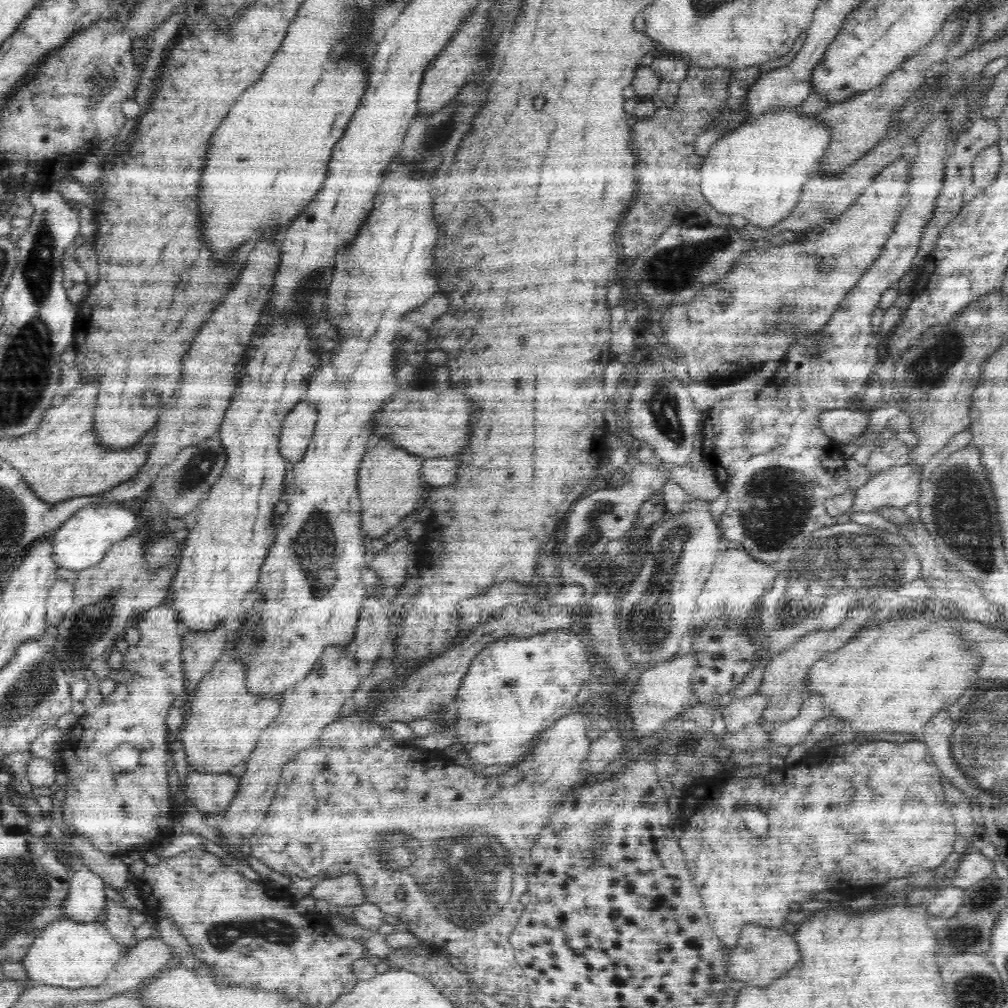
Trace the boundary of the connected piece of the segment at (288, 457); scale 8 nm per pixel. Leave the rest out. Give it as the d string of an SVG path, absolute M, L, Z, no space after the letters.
M306 400L286 415L279 438L279 451L286 461L296 464L308 448L317 423L317 410Z

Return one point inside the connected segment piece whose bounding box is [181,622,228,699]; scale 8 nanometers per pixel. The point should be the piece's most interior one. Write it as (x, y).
(200, 651)

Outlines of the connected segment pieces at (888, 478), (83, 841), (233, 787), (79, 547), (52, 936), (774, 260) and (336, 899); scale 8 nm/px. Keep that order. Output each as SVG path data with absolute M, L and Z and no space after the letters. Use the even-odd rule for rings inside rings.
M905 464L879 472L869 478L867 483L854 492L854 504L850 513L877 512L885 506L908 506L920 498L920 476L922 468Z
M73 827L71 832L72 838L69 837L67 840L80 853L82 865L103 878L106 886L111 886L117 892L124 890L126 883L129 881L129 871L125 857L101 853L88 837L75 834Z
M192 772L186 778L186 785L181 786L184 796L200 812L222 816L239 789L240 778L231 774L203 774Z
M116 504L90 505L73 514L55 530L52 538L52 557L59 567L81 571L97 565L115 542L124 540L140 527L137 510Z
M64 918L51 922L40 931L22 963L28 973L28 979L33 984L79 989L100 986L111 973L115 964L125 956L125 953L126 949L112 938L111 932L103 923L98 921L81 923Z
M900 158L886 166L870 184L870 188L864 190L864 194L838 218L838 222L830 222L830 228L820 230L822 236L816 234L814 242L800 242L792 237L790 244L772 246L744 252L732 270L717 284L705 287L700 294L696 294L690 302L672 306L664 310L660 318L665 336L664 344L676 352L677 362L670 363L670 368L682 382L702 382L710 376L718 376L720 372L734 371L742 366L756 366L756 362L770 362L770 360L782 360L788 346L798 342L800 338L821 331L832 318L844 297L857 285L862 275L874 264L880 252L884 250L890 234L894 232L896 218L902 210L902 200L908 194L908 172L910 160ZM816 256L822 256L828 268L816 268Z
M356 874L326 877L316 886L312 887L308 894L316 899L324 899L344 907L356 907L366 903L364 889L360 887L360 877Z

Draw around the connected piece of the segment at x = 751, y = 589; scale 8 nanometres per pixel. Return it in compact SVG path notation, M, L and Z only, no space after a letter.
M739 543L730 544L728 549L720 552L711 570L704 588L696 601L696 617L702 622L710 623L714 618L746 618L754 614L763 594L775 582L774 566L766 566L768 562L760 562L750 558Z

